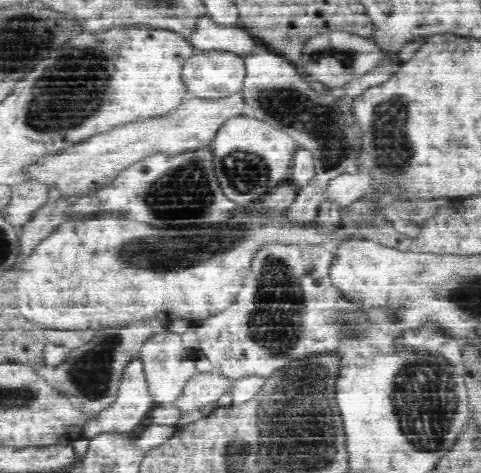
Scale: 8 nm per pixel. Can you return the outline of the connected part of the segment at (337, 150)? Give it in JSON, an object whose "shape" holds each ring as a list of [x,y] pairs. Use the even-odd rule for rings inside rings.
{"shape":[[[264,51],[245,56],[247,75],[243,83],[243,93],[250,114],[278,129],[292,129],[288,133],[296,143],[312,154],[315,174],[300,190],[298,197],[289,208],[291,217],[297,221],[317,217],[320,204],[326,199],[328,186],[343,173],[356,173],[362,165],[362,129],[354,115],[354,99],[346,95],[344,88],[320,87],[297,67],[297,63],[276,54]]]}

